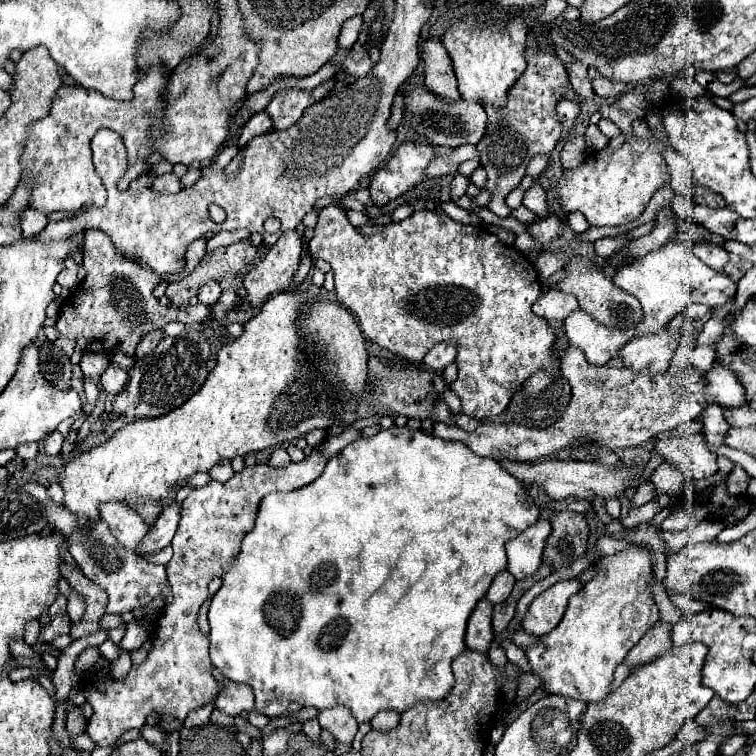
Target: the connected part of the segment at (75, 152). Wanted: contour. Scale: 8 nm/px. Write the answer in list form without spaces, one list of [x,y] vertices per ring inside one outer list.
[[[154,66],[148,72],[140,72],[140,82],[134,86],[134,98],[128,102],[118,102],[114,98],[98,96],[98,92],[86,90],[82,86],[62,86],[52,102],[50,114],[46,118],[30,124],[30,128],[28,128],[26,152],[22,156],[22,164],[24,164],[24,178],[32,182],[30,206],[38,212],[50,214],[50,212],[80,212],[86,206],[102,206],[106,202],[106,188],[92,164],[92,150],[90,150],[90,142],[92,142],[94,134],[102,128],[114,130],[128,142],[128,168],[126,168],[126,174],[118,182],[118,190],[126,190],[134,178],[148,172],[150,166],[144,162],[144,158],[148,156],[148,148],[146,148],[148,140],[146,138],[150,138],[150,122],[148,122],[146,114],[162,108],[162,94],[164,94],[166,82],[168,82],[166,72],[160,66]]]

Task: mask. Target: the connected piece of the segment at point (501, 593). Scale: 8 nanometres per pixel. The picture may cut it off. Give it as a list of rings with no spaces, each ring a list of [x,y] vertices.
[[[508,570],[498,572],[496,578],[494,578],[494,582],[492,582],[492,586],[490,586],[488,592],[486,592],[486,598],[488,598],[492,604],[504,602],[504,600],[510,596],[510,592],[512,592],[514,582],[516,582],[516,580],[514,580],[514,576],[512,576]]]

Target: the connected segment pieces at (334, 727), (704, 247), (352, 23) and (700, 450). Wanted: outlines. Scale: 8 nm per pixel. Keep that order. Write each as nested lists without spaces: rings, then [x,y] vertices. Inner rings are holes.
[[[334,706],[334,708],[322,710],[318,714],[318,722],[322,728],[330,730],[336,742],[340,744],[352,744],[358,730],[358,722],[354,720],[354,716],[346,706]]]
[[[694,244],[692,250],[712,270],[722,270],[726,266],[726,262],[728,262],[728,252],[724,248],[720,248],[720,246],[714,246],[714,244]]]
[[[354,16],[354,18],[346,20],[346,24],[342,26],[342,32],[340,32],[340,38],[338,38],[338,46],[346,48],[346,50],[352,48],[354,42],[358,40],[360,26],[362,26],[362,16]]]
[[[702,434],[662,438],[658,440],[656,450],[666,458],[666,462],[678,466],[688,480],[710,478],[718,472],[716,454],[706,448]]]

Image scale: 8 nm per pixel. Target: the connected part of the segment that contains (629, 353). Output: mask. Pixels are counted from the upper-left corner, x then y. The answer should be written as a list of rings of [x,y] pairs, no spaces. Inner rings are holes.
[[[666,326],[658,334],[642,336],[642,344],[624,344],[620,350],[620,358],[632,370],[648,370],[648,372],[666,372],[670,360],[676,354],[676,344],[680,340],[680,332],[672,332]]]

